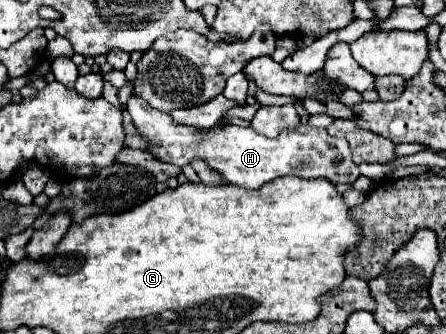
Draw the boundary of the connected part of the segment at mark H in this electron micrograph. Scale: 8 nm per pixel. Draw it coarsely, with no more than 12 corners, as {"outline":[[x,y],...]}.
{"outline":[[131,96],[147,150],[183,168],[201,158],[227,184],[283,174],[351,184],[351,148],[299,124],[253,128],[177,124]]}

